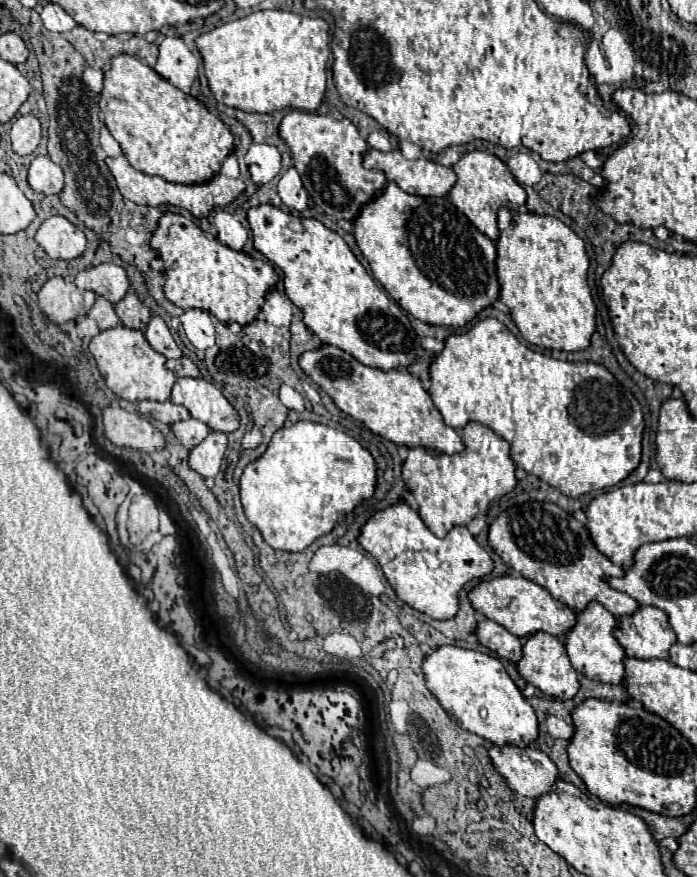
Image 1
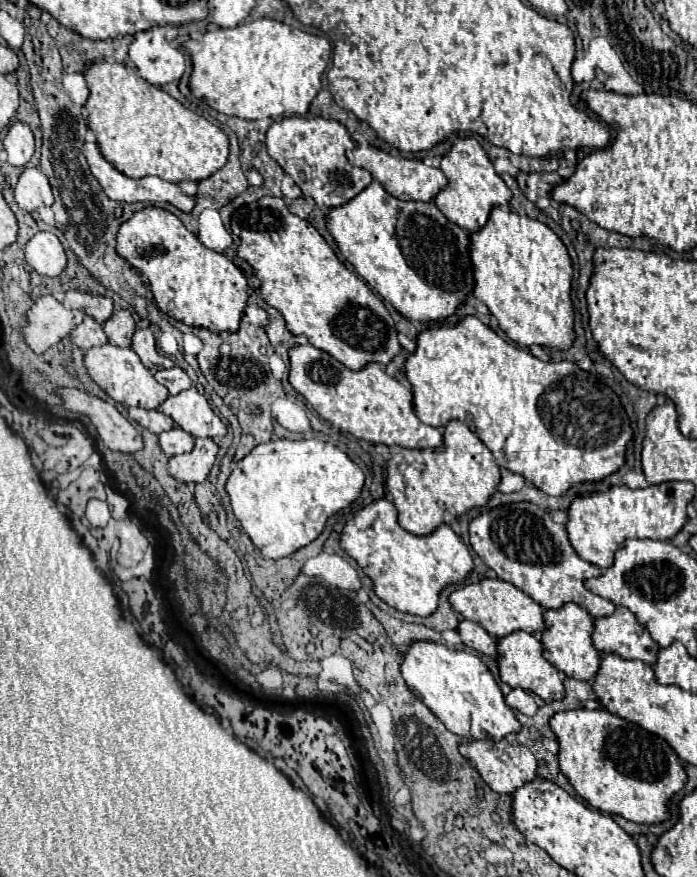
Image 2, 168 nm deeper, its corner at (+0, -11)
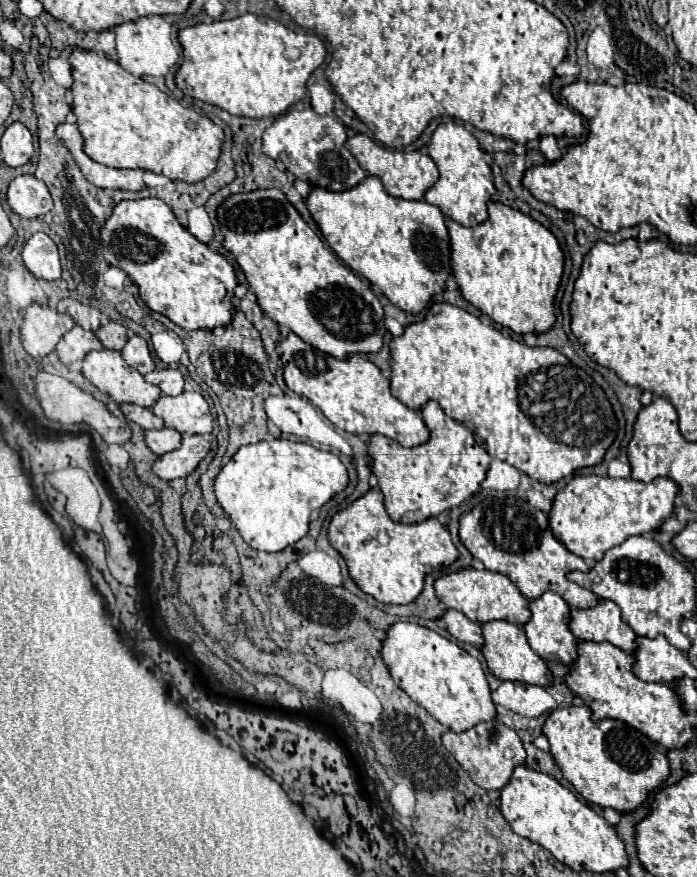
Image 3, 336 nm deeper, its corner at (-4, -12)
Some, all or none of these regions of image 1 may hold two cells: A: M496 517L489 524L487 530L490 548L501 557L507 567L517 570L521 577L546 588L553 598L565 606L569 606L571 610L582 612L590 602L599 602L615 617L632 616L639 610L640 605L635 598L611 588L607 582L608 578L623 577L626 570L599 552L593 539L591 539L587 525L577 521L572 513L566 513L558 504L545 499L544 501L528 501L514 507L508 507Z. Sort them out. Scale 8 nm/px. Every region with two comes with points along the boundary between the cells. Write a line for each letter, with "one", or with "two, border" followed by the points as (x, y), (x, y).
A: one

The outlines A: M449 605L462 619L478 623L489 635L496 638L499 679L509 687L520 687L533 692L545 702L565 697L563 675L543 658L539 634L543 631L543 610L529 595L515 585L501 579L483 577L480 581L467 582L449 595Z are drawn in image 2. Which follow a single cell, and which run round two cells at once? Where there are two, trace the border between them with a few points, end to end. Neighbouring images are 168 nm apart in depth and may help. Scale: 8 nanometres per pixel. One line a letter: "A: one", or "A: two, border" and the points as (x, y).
A: two, border (538, 635), (519, 629), (496, 638)

